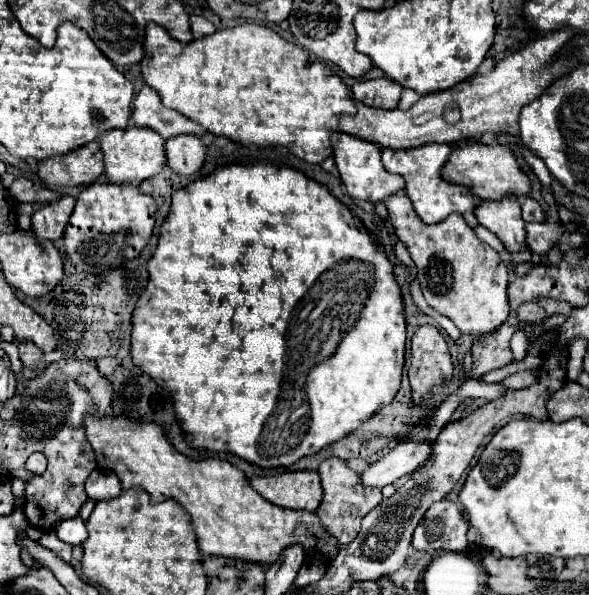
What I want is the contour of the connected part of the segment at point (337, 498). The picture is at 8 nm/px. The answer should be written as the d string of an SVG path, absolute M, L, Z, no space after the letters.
M326 458L320 468L318 468L318 474L322 478L322 490L324 490L324 498L316 510L316 514L320 516L324 528L330 532L330 536L334 536L340 546L346 546L350 544L356 534L360 532L360 522L362 518L376 506L382 502L382 492L380 490L374 490L374 488L364 488L360 484L360 476L346 468L344 460L340 458Z

